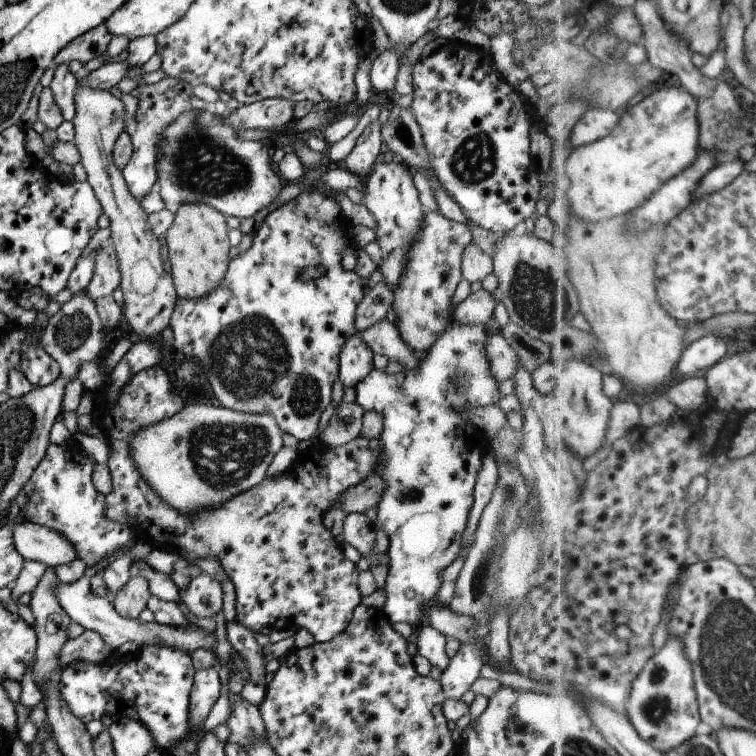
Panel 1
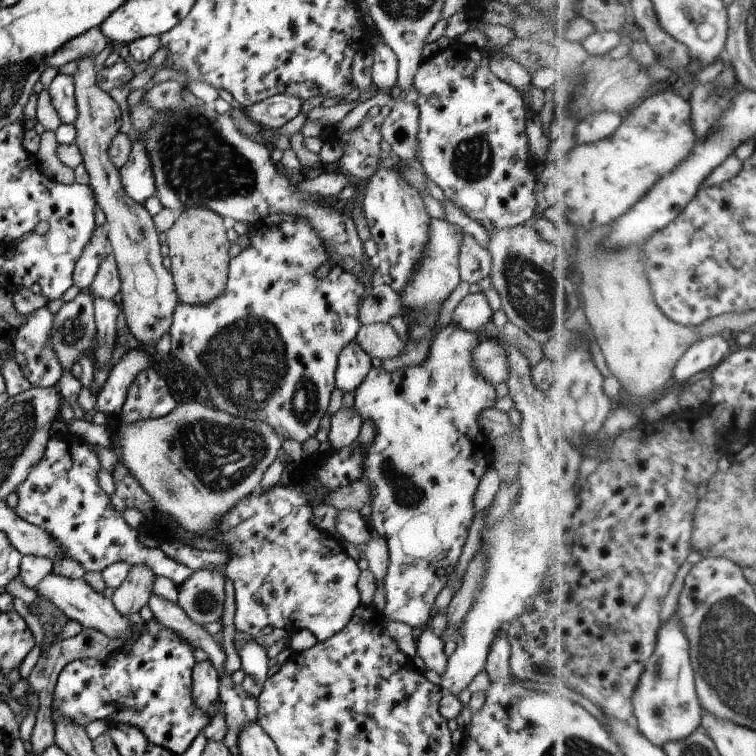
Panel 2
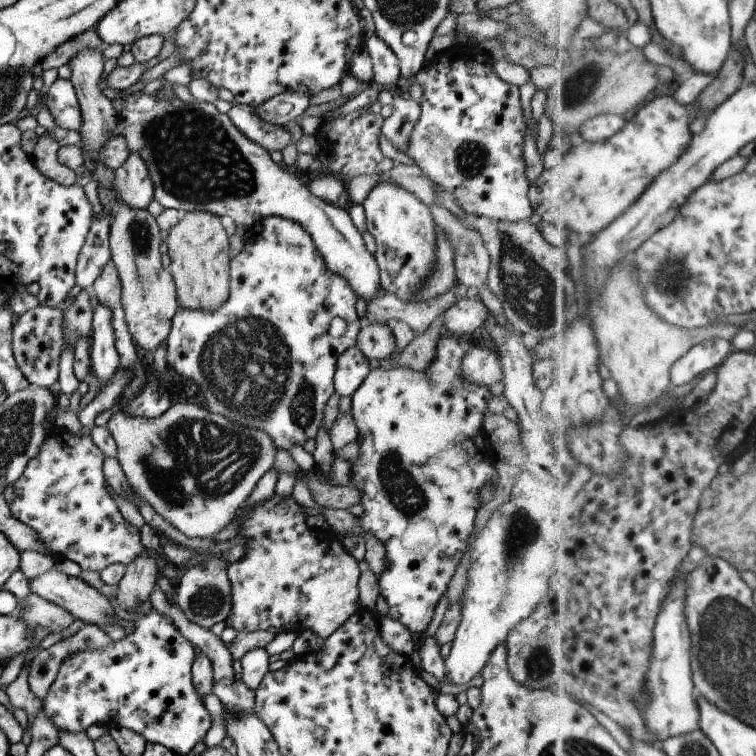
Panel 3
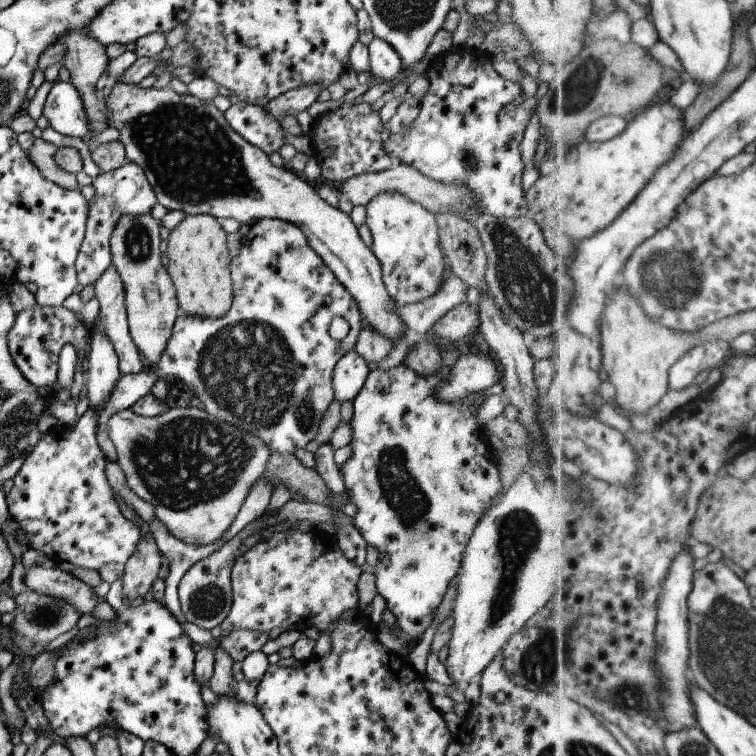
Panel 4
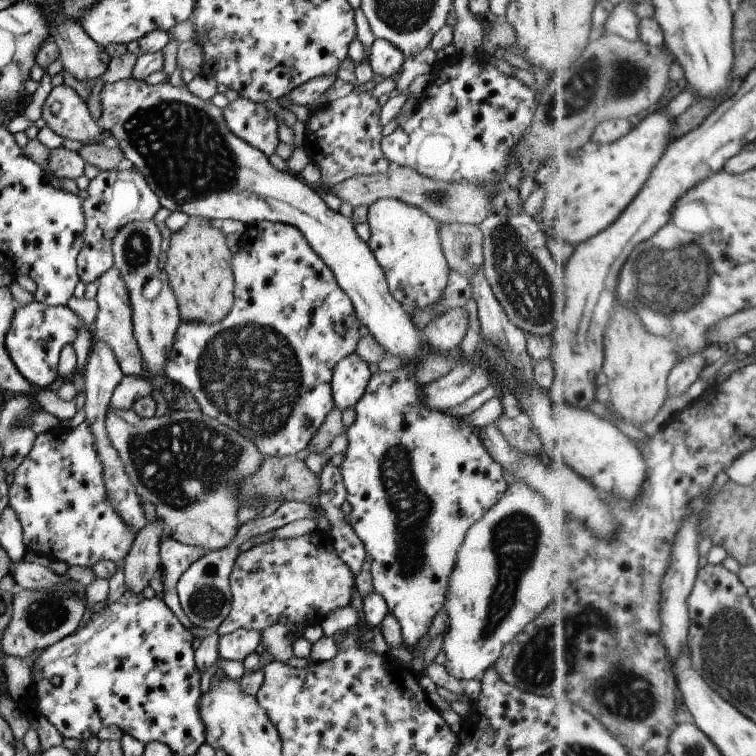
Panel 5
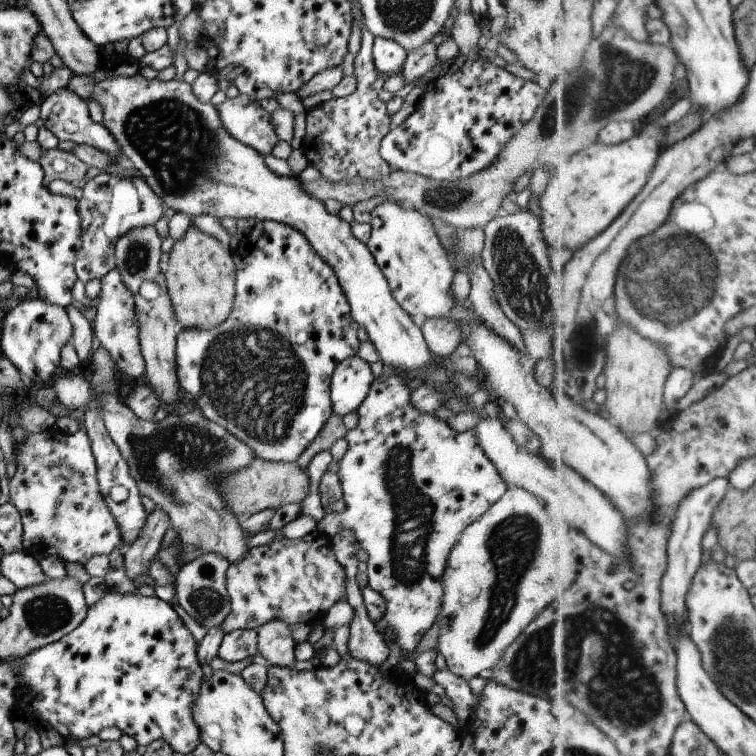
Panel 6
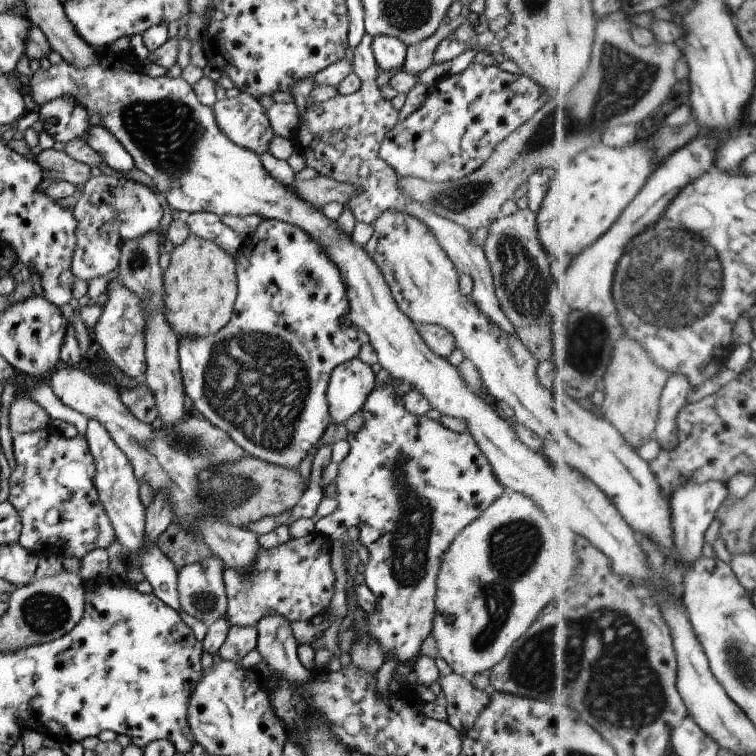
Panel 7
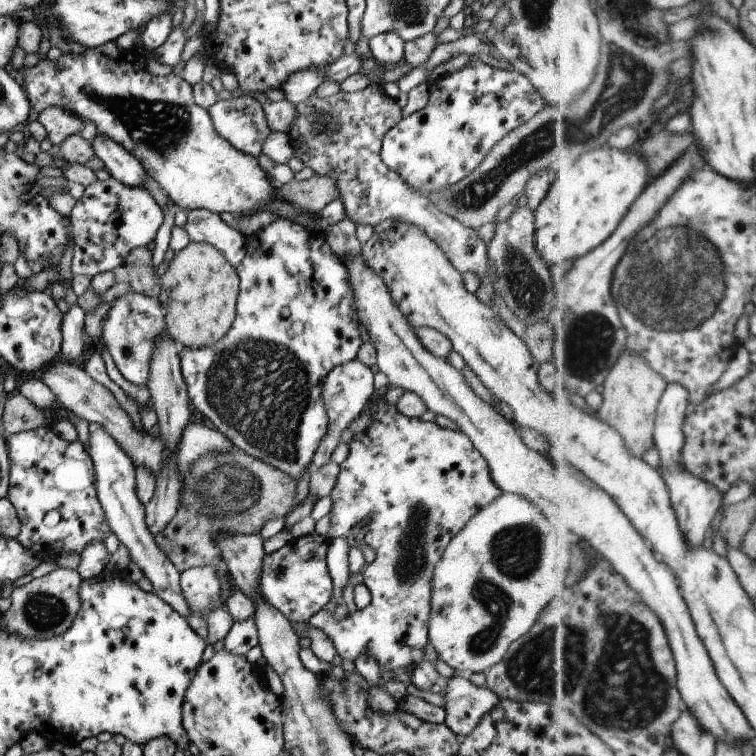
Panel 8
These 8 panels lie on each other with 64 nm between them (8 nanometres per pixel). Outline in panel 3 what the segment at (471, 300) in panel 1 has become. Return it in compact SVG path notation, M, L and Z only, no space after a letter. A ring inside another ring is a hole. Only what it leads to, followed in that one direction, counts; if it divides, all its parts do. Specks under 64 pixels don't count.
M463 297L446 311L445 332L459 337L475 338L488 315L488 308L480 298Z

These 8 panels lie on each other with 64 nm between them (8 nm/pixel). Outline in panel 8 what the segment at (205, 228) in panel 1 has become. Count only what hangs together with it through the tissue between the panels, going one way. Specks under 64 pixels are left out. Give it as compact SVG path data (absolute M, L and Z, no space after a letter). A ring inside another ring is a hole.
M190 241L184 249L176 252L165 274L160 278L160 288L158 299L165 311L165 328L177 343L186 348L197 349L216 342L228 332L234 322L239 276L225 254L211 244Z

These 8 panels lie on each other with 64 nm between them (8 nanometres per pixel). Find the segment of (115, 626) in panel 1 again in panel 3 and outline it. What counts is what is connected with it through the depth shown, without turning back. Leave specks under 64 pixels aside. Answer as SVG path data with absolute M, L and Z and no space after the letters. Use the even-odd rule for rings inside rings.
M52 568L48 572L32 579L29 582L29 586L32 593L63 608L75 619L82 620L86 625L100 626L100 624L124 623L122 620L119 621L118 618L115 617L116 614L114 613L114 607L112 607L110 599L93 586L86 584L80 577L71 577L62 572L58 572L56 568Z

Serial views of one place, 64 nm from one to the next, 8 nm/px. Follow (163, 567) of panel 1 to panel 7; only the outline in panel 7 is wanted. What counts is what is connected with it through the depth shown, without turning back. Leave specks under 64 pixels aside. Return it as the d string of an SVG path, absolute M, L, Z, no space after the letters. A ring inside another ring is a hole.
M48 430L13 435L16 468L9 479L8 501L20 516L22 531L18 543L35 555L70 556L81 560L94 548L107 549L116 541L114 528L100 503L95 486L95 462L85 436L64 438Z

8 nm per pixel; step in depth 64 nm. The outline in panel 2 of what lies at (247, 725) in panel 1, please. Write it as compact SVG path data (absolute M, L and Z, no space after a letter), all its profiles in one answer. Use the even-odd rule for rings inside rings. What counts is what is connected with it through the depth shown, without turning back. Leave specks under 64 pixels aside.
M153 594L149 598L147 605L150 607L150 610L152 610L154 619L162 626L172 629L180 637L188 640L189 644L195 648L200 655L207 658L208 662L217 668L219 672L219 701L224 704L223 713L225 714L228 729L223 743L229 748L229 751L234 754L238 749L239 734L247 725L257 722L257 700L253 696L248 695L241 686L234 686L234 684L232 684L231 675L226 674L225 676L221 676L226 660L224 649L218 645L215 636L208 634L202 625L191 621L177 602L175 603Z

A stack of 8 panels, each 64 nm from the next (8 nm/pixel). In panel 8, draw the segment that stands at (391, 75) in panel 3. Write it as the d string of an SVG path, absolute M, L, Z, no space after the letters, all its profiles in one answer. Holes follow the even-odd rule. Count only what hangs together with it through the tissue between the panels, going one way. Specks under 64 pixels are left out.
M382 33L369 39L371 52L377 62L385 69L402 63L405 55L405 42L396 33Z

